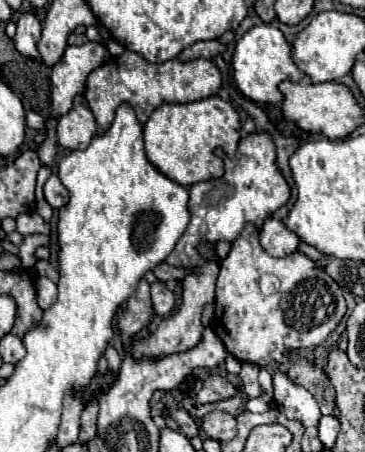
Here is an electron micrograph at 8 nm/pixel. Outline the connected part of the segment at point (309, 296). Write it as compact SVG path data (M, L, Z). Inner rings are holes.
M247 224L241 234L231 242L231 250L225 258L219 258L213 246L203 240L197 246L203 258L209 258L219 264L219 278L217 278L217 298L215 298L215 318L211 320L211 328L223 340L229 354L233 354L241 362L251 362L257 366L267 366L271 360L283 362L293 350L311 350L319 346L341 322L345 316L345 298L337 282L319 268L309 256L303 252L293 252L285 258L273 258L265 252L259 242L259 230L253 224ZM263 276L275 276L279 280L279 288L273 294L265 294L261 288Z

